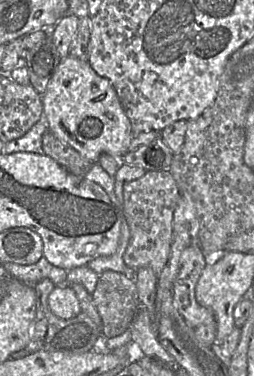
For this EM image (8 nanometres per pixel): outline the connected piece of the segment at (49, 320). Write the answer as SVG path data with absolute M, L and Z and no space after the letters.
M42 279L33 286L36 292L35 320L31 328L30 341L23 350L29 354L38 351L77 354L94 349L95 341L102 336L101 326L95 324L82 311L71 319L61 319L53 314L48 305L48 296L54 287L54 283L49 279Z

